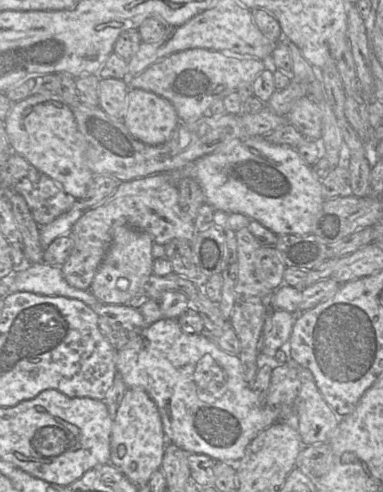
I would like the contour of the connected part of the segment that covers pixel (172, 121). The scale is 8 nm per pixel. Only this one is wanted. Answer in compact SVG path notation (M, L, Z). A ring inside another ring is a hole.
M129 88L123 123L133 137L148 145L165 143L180 119L170 101L137 88Z

